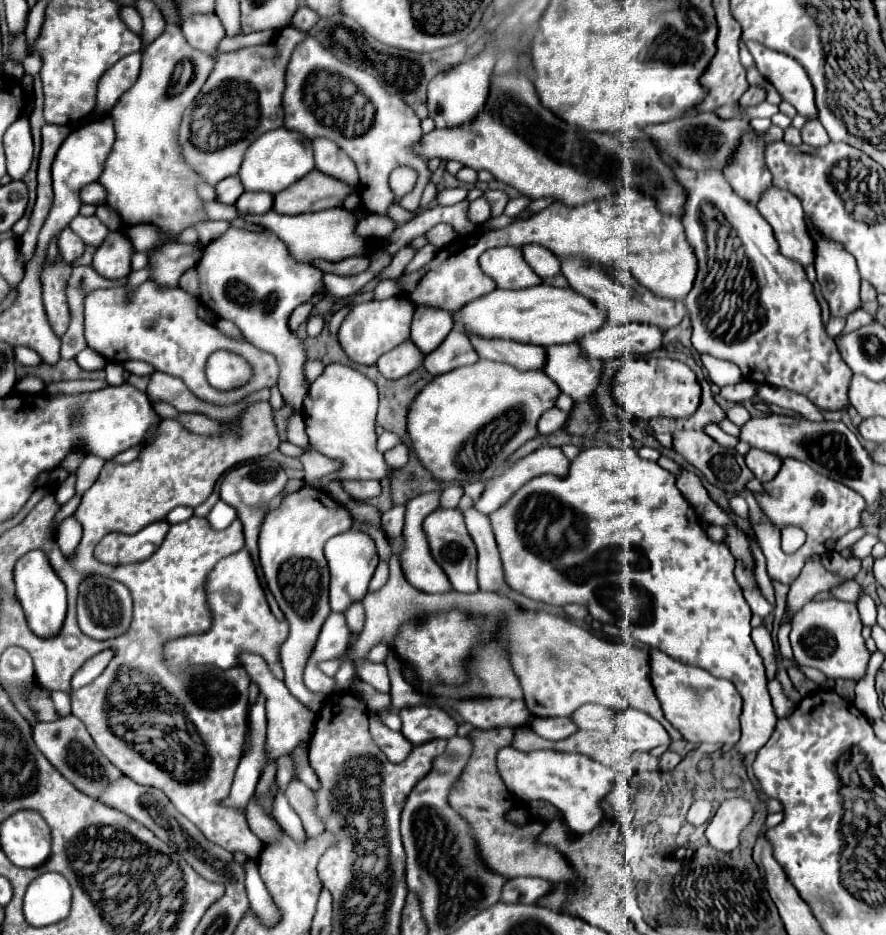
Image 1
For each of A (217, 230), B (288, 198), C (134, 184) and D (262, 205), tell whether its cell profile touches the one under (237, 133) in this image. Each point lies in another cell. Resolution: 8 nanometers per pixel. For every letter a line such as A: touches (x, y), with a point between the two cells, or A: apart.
A: apart
B: apart
C: touches (181, 120)
D: apart

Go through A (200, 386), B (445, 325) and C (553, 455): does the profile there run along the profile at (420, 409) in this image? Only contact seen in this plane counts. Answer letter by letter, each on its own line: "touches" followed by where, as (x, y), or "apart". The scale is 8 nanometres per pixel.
A: apart
B: apart
C: touches (495, 474)

